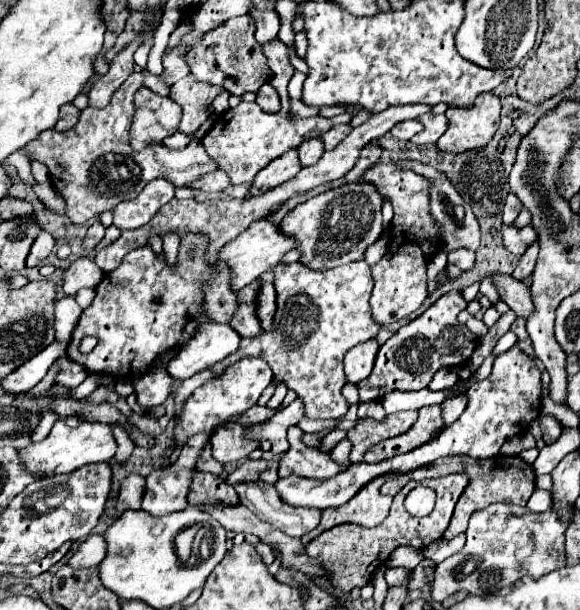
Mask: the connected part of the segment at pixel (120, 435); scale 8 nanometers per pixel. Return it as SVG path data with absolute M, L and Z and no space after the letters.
M112 425L112 433L114 433L114 439L116 439L116 443L118 443L118 451L116 451L114 459L124 461L124 459L132 453L134 441L130 439L130 435L126 433L126 429L124 429L122 425Z

